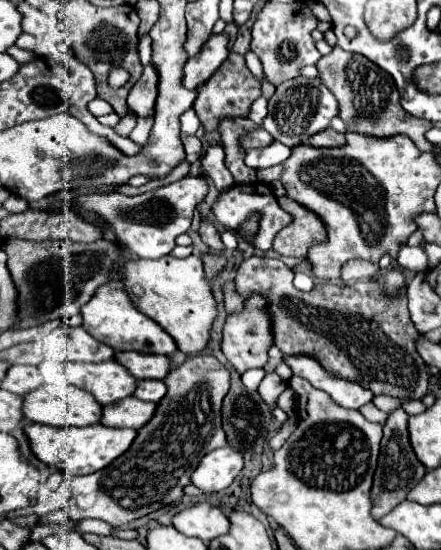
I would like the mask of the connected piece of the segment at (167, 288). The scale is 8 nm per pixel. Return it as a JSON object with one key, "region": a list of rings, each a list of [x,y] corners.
{"region":[[[165,255],[161,259],[135,259],[123,263],[119,267],[119,275],[125,283],[125,291],[133,297],[133,305],[157,321],[177,341],[181,351],[197,353],[205,349],[217,311],[211,285],[203,277],[203,263],[199,257],[189,255],[185,259],[177,259],[173,255]]]}

